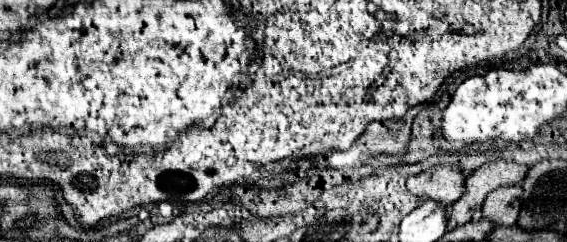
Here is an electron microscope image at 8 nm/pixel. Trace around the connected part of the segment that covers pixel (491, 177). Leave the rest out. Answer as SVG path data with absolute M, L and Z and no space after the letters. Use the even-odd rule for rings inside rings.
M513 159L487 161L467 177L467 191L453 203L451 225L463 225L479 213L485 197L503 185L517 185L525 179L529 165L519 165Z

